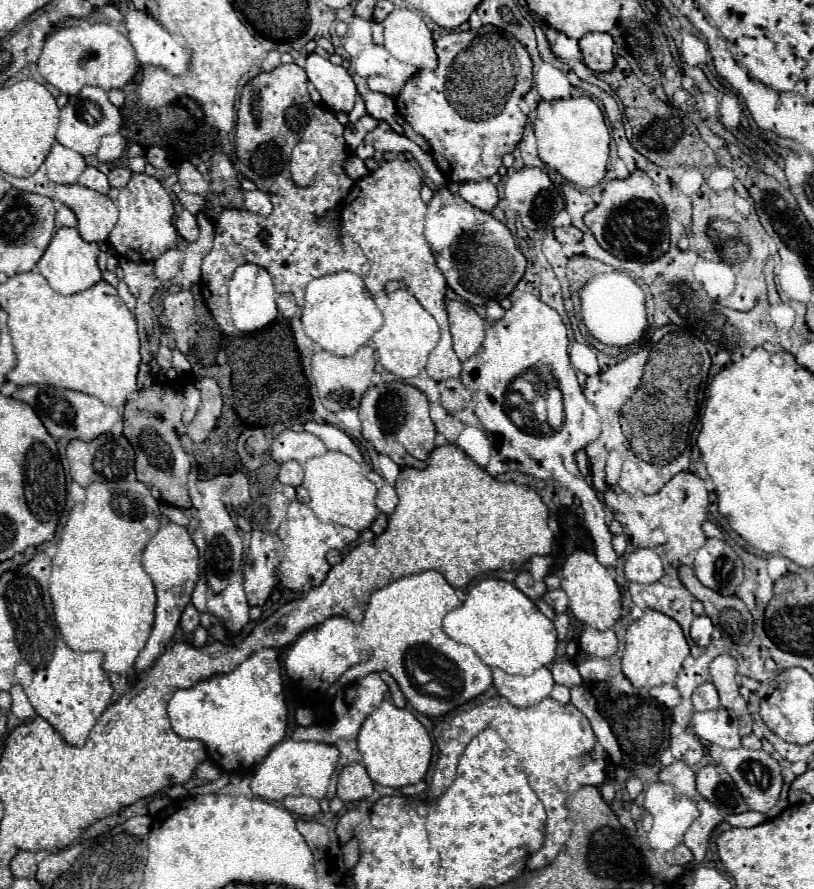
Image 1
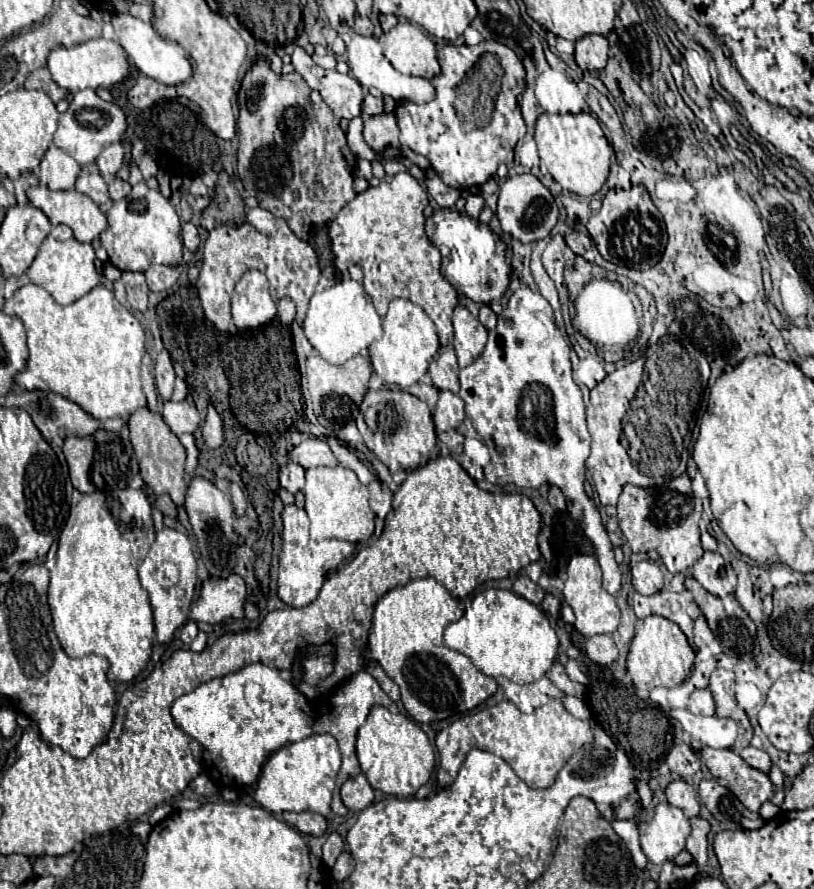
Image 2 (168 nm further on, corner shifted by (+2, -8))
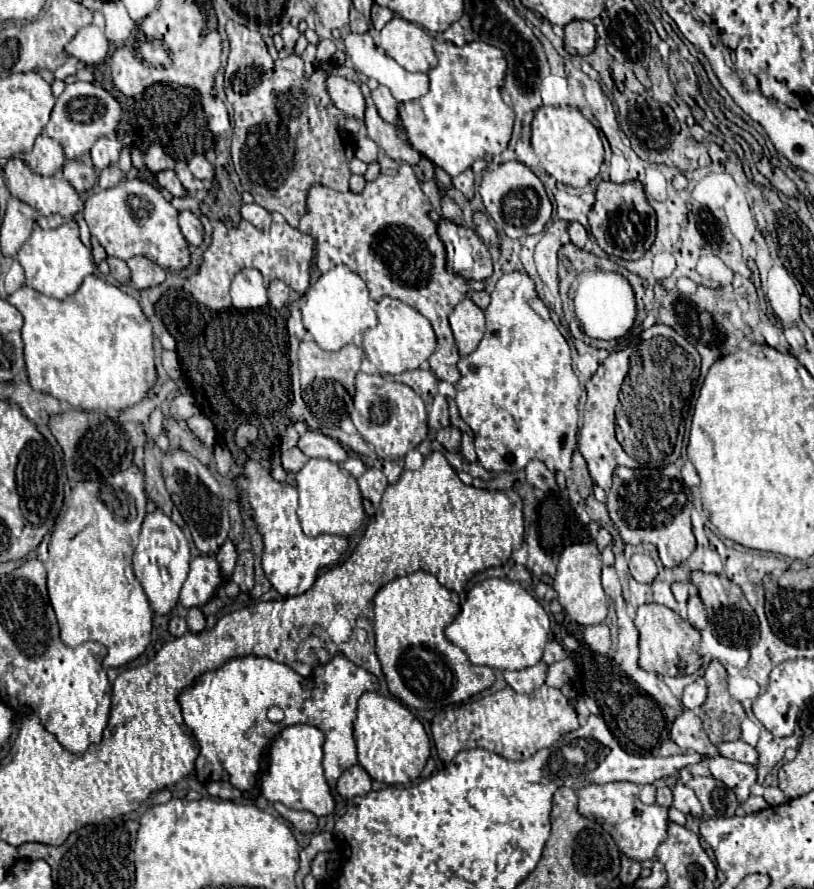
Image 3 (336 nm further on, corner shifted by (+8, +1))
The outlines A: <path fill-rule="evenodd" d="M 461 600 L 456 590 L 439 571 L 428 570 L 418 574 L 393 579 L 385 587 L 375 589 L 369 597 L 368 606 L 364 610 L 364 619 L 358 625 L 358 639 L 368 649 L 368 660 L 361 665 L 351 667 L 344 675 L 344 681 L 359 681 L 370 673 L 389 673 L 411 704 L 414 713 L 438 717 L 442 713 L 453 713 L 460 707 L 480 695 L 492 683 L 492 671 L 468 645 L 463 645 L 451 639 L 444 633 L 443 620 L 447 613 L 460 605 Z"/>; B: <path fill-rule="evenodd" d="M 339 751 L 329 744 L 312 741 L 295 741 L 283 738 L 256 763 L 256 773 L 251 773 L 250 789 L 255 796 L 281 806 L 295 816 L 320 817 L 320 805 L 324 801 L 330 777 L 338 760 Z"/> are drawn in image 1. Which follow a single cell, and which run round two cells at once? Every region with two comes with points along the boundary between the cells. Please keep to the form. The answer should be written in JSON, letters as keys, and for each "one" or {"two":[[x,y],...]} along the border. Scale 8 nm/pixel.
{"A":"one","B":{"two":[[321,801],[318,798],[305,794],[288,794],[280,803]]}}

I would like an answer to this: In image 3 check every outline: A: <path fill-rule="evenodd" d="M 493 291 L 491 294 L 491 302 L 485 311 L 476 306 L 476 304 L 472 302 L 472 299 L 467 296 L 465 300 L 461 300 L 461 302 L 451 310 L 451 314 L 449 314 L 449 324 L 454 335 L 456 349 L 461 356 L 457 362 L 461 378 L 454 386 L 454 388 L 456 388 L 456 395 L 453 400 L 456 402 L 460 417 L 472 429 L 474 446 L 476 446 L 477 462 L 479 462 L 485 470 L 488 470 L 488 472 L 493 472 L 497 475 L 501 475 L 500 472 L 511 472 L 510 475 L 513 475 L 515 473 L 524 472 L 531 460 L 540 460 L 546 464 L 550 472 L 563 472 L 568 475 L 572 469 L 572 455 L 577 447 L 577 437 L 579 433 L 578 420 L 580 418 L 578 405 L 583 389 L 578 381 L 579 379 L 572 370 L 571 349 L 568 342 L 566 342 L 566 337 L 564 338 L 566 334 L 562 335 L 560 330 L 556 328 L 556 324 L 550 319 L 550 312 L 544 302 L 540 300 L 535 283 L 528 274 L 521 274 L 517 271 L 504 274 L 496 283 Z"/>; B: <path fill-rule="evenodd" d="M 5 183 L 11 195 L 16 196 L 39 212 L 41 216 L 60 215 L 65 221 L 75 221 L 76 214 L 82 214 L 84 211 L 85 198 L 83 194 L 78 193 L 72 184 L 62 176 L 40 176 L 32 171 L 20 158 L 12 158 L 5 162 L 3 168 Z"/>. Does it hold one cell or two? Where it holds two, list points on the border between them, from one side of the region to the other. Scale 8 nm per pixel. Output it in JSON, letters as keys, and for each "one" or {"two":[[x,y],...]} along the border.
{"A":{"two":[[484,311],[485,329],[481,340],[470,353],[461,357]]},"B":"one"}

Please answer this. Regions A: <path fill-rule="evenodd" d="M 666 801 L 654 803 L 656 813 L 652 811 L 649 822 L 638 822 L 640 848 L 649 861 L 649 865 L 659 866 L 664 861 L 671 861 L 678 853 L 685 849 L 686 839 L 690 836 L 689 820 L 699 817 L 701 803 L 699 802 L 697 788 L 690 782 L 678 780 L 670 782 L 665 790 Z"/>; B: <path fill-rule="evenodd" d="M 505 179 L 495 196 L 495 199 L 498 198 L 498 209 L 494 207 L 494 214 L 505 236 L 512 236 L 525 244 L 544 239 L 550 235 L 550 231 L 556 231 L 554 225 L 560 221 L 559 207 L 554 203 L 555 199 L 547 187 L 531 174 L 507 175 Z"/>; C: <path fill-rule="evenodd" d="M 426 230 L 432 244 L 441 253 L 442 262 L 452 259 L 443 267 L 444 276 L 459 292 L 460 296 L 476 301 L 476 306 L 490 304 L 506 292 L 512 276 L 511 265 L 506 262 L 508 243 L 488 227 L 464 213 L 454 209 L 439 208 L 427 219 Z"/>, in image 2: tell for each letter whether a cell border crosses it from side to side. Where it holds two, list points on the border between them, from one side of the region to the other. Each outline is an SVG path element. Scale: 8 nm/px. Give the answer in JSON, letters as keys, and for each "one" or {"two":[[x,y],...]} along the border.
{"A":{"two":[[665,801],[676,806],[688,820]]},"B":"one","C":"one"}

